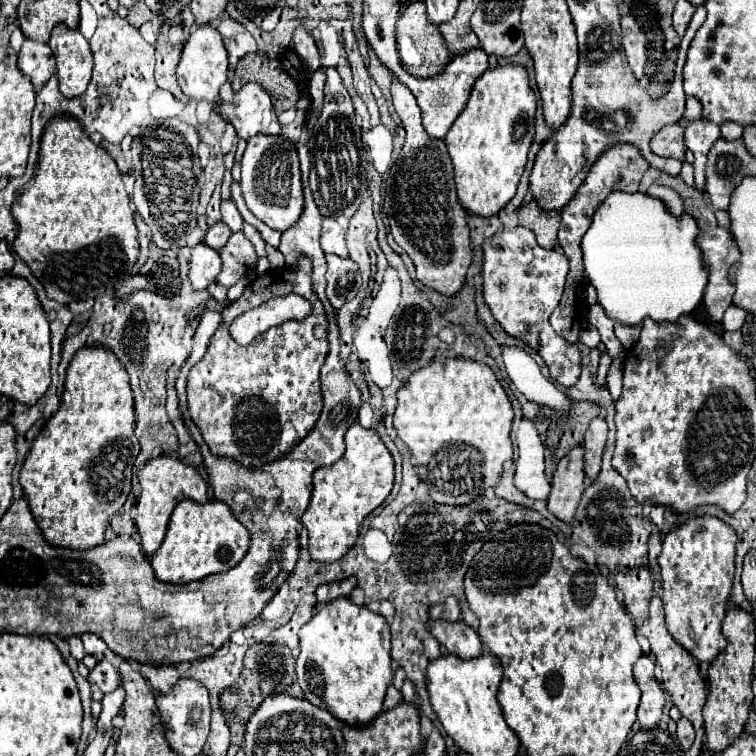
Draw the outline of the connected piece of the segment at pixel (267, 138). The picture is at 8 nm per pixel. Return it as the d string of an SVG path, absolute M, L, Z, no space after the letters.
M258 134L248 140L246 152L240 164L242 164L242 180L240 180L242 194L246 198L246 206L250 208L250 212L270 228L280 232L296 224L304 208L296 146L282 136Z

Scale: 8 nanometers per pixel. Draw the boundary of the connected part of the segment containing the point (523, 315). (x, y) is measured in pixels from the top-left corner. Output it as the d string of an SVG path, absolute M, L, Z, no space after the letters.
M516 226L502 230L484 242L484 300L490 306L500 326L526 344L530 344L546 362L550 376L562 384L572 386L580 376L578 346L568 344L550 326L550 314L560 302L562 288L568 274L568 258L554 250L544 250L532 230Z

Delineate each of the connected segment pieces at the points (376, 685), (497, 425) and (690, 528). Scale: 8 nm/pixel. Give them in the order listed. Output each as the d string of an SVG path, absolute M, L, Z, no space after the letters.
M348 596L324 604L300 630L296 674L306 700L332 712L338 720L366 724L380 714L386 688L392 684L390 626L384 616L354 604Z
M446 358L444 362L432 362L420 370L416 370L410 380L406 382L404 388L398 390L398 404L396 404L396 412L394 412L394 430L398 434L398 438L408 446L408 450L412 452L414 464L418 468L418 474L422 478L422 482L428 486L430 496L434 502L438 504L470 504L472 500L480 498L488 488L492 488L498 480L498 474L502 472L502 466L506 460L512 460L512 442L510 442L510 426L512 426L512 404L504 392L504 388L500 386L500 382L496 380L494 372L482 364L482 362L472 362L472 360L462 360L462 358Z
M694 516L688 522L672 528L662 540L662 552L658 556L660 576L662 576L662 600L666 606L668 630L672 636L698 660L712 662L720 650L726 648L726 638L722 634L722 620L728 608L728 596L732 590L734 578L734 550L736 550L736 532L726 522L716 516Z

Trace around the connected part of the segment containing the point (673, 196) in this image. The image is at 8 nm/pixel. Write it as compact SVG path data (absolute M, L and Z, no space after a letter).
M667 187L663 202L666 204L668 211L674 216L681 216L684 212L683 200L678 196L674 190Z

